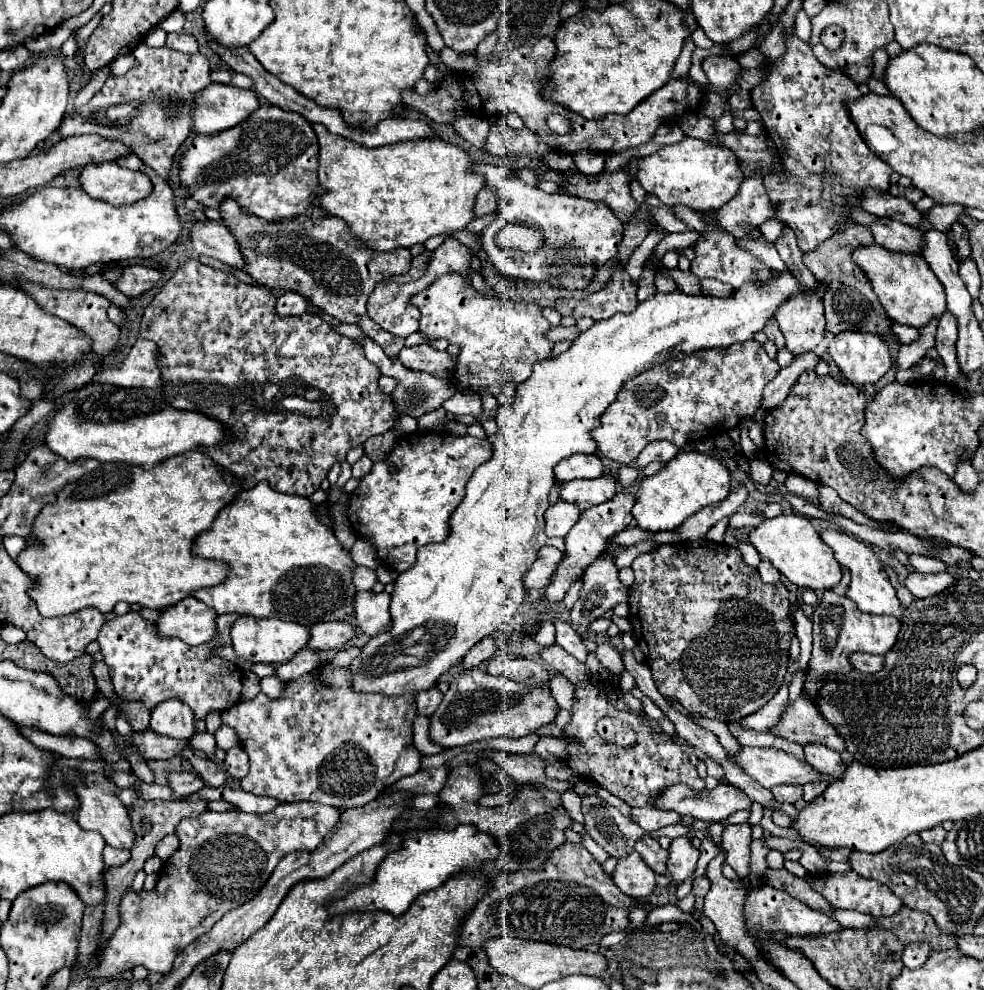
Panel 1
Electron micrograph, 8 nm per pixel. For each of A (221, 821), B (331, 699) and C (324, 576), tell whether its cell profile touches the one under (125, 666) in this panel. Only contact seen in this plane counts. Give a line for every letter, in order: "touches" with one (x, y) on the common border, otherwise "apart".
A: apart
B: touches (230, 705)
C: touches (229, 613)

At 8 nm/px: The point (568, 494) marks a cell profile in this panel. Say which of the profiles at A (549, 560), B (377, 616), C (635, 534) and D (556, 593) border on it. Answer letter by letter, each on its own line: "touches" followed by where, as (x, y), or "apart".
A: apart
B: apart
C: apart
D: touches (601, 502)

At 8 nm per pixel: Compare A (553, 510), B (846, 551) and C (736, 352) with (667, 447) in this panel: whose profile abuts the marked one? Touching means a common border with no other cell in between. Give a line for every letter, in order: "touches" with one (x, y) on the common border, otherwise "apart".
A: apart
B: apart
C: touches (655, 440)

